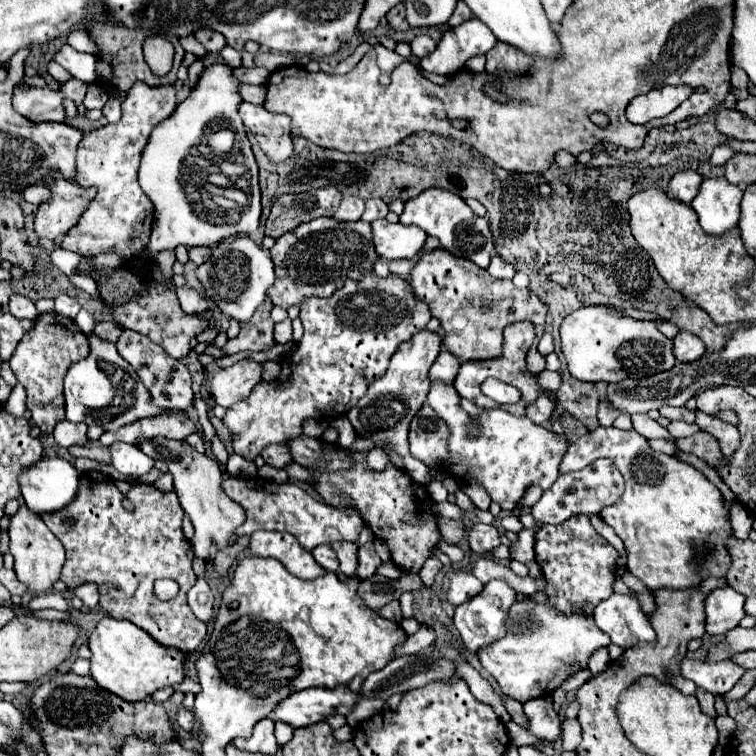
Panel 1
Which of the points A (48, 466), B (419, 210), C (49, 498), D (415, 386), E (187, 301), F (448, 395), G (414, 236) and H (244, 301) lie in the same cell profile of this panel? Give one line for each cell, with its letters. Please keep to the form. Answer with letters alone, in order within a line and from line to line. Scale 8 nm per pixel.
A C
B
D
E
F
G
H

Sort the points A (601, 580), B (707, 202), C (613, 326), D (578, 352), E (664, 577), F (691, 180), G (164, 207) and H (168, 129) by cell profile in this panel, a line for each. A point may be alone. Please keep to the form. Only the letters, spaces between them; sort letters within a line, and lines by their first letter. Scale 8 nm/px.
A
B
C D
E
F
G H

